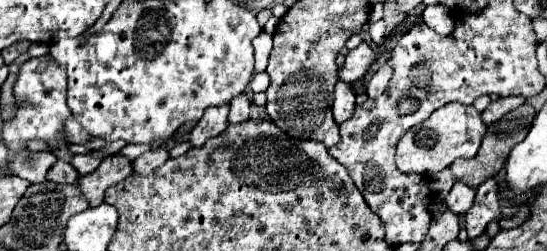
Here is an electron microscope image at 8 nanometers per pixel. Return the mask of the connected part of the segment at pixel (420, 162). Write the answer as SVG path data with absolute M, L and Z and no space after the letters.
M448 103L436 109L430 119L420 123L418 127L410 129L398 143L396 149L396 165L404 173L420 173L420 175L434 175L446 169L458 157L474 157L480 149L480 143L486 135L488 125L482 123L480 113L474 105L462 103Z

